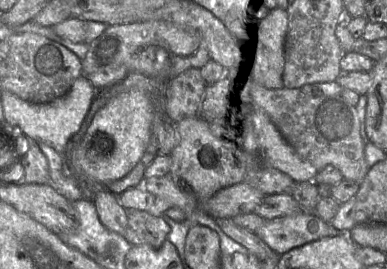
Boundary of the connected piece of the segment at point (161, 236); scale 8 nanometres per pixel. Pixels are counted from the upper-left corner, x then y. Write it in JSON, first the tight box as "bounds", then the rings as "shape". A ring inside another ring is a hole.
{"bounds":[124,210,170,247],"shape":[[[127,210],[128,223],[124,237],[132,245],[160,247],[167,239],[170,226],[162,216],[153,216],[146,210]]]}

